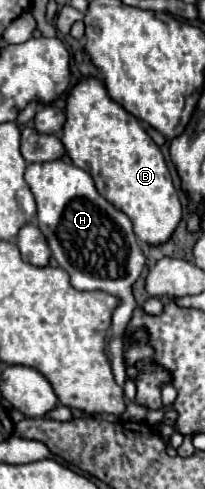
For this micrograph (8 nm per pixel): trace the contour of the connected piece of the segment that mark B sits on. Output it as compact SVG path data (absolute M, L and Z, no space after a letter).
M90 76L70 88L60 140L72 162L92 176L96 190L132 220L142 242L162 244L170 238L182 218L182 206L164 156L142 124L108 96L98 78Z

